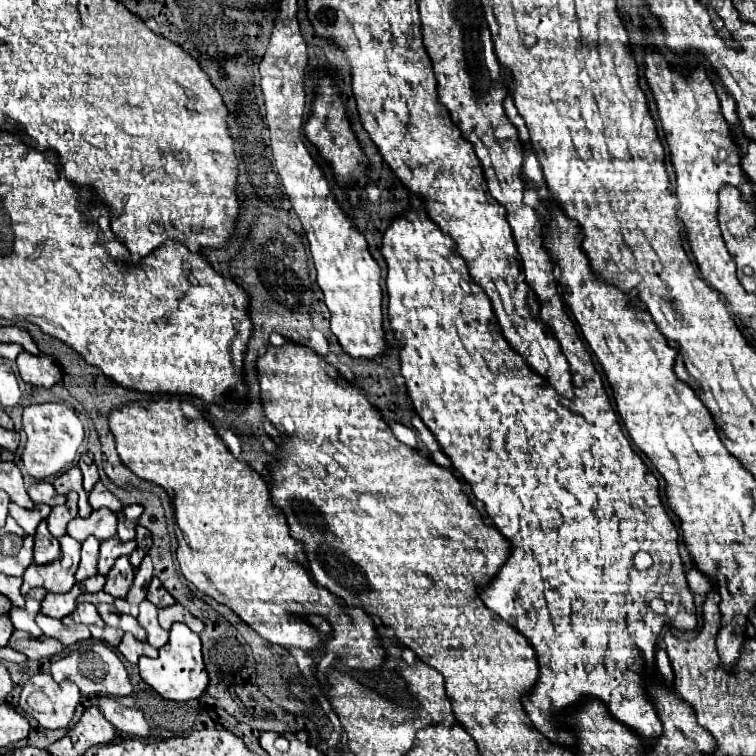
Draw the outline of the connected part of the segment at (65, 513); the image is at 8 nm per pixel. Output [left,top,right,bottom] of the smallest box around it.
[48,493,78,539]

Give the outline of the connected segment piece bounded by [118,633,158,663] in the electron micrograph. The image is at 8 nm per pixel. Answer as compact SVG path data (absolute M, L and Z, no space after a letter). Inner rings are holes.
M124 633L122 641L120 641L120 645L118 645L118 651L120 651L120 653L124 655L124 659L130 661L130 663L138 663L138 659L140 659L142 655L146 655L146 657L158 657L158 649L154 649L154 647L148 645L148 643L136 641L130 633Z

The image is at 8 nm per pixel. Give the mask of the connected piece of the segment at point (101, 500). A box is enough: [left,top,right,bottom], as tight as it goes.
[90,483,120,509]

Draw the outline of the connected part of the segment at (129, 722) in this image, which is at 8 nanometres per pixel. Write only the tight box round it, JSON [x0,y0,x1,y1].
[98,697,150,737]

